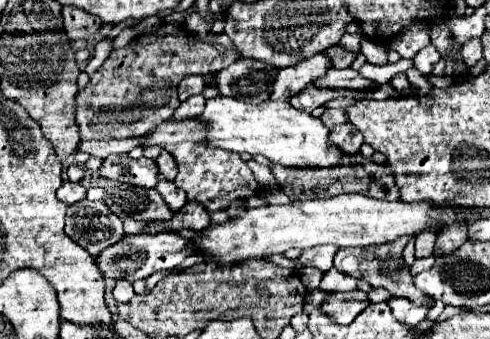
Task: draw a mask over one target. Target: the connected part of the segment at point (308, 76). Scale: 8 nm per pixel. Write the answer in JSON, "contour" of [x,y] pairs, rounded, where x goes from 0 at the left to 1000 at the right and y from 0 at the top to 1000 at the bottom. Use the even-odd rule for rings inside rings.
{"contour":[[[651,156],[627,180],[610,180],[606,192],[569,204],[561,227],[561,251],[553,268],[553,298],[590,298],[590,286],[614,274],[631,245],[659,227],[671,204],[671,174],[663,156]]]}

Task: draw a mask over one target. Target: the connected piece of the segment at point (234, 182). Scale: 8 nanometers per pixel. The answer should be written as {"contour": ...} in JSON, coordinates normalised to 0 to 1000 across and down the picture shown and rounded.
{"contour":[[[373,357],[329,363],[292,404],[288,428],[292,434],[324,428],[329,440],[345,445],[365,499],[357,546],[382,569],[386,593],[410,599],[427,628],[463,617],[484,587],[516,581],[516,569],[529,558],[529,540],[516,528],[516,510],[496,469],[488,469],[480,451],[439,445],[406,422],[406,375],[398,375],[398,363],[373,363]]]}

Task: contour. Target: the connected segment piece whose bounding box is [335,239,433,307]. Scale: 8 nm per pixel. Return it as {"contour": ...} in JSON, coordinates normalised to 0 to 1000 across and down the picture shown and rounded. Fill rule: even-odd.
{"contour":[[[810,705],[802,717],[790,717],[790,723],[778,723],[778,729],[765,729],[765,735],[761,729],[696,735],[684,752],[684,794],[692,794],[704,811],[716,811],[716,817],[745,823],[761,847],[782,847],[782,853],[790,853],[806,876],[827,876],[827,882],[835,882],[843,894],[859,894],[859,900],[876,900],[880,906],[884,882],[876,882],[863,858],[855,858],[843,841],[843,817],[835,805],[835,788],[831,788],[831,776],[818,770],[818,740],[822,740],[827,723],[831,723],[827,705]]]}

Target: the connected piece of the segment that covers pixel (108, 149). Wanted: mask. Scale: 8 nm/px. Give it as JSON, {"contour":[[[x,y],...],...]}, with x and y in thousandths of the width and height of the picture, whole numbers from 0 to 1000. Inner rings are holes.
{"contour":[[[227,410],[227,416],[173,416],[161,428],[161,445],[173,445],[190,463],[218,463],[227,451],[259,451],[263,440],[280,434],[284,428],[284,410],[251,410],[251,416],[239,416],[239,410]]]}

